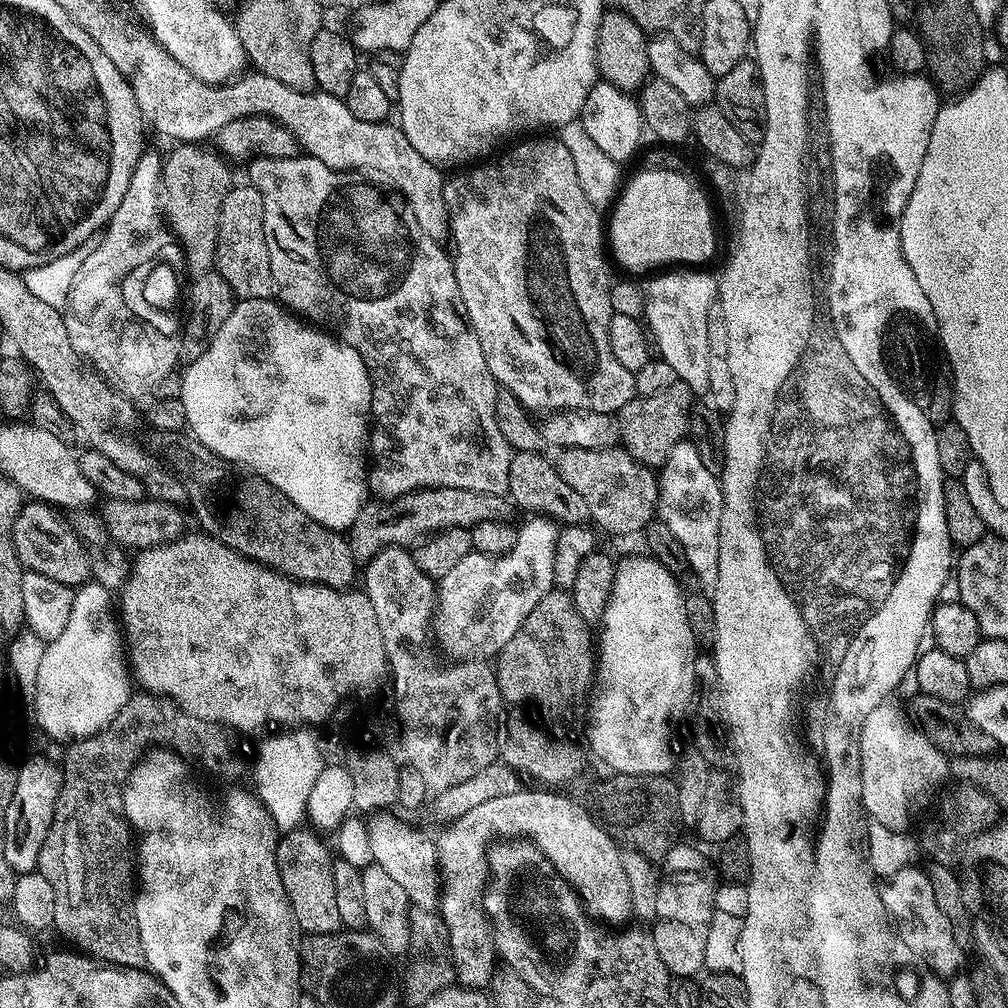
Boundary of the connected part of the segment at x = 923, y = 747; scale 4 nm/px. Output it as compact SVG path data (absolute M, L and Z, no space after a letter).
M890 700L879 704L870 714L866 716L860 731L859 760L860 777L862 778L862 807L867 815L875 822L886 828L903 827L908 818L925 807L934 790L944 778L945 759L938 754L939 745L930 742L921 731L918 731L915 724L909 720L907 711Z

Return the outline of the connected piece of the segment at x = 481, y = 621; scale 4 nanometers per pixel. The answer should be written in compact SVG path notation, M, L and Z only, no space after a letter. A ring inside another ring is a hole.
M528 518L524 525L516 528L514 546L504 556L487 556L473 550L466 554L466 558L462 558L462 562L458 562L458 566L454 566L454 570L439 577L434 603L434 630L436 626L436 640L452 658L495 657L501 650L507 649L510 638L514 638L522 622L528 620L530 610L538 606L538 602L547 592L553 591L557 531L557 525L551 519Z

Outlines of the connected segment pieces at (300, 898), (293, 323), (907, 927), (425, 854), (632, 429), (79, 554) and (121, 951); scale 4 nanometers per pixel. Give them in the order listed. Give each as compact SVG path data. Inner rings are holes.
M299 826L292 832L285 832L279 837L276 846L276 861L280 871L280 881L288 895L292 907L292 918L301 933L317 936L341 931L338 918L338 893L334 890L332 873L333 853L319 840L315 831Z
M275 299L270 300L240 300L233 303L230 318L222 322L222 330L214 334L210 346L206 346L204 353L196 360L187 365L188 369L182 372L182 390L180 401L186 410L186 428L192 431L195 443L206 446L214 454L218 454L223 460L232 464L239 464L241 468L247 468L249 472L256 472L266 482L270 482L302 514L314 518L322 526L332 528L334 531L343 533L352 527L352 523L358 518L366 501L369 499L368 491L368 469L366 467L366 449L370 444L370 413L372 411L372 383L368 377L366 366L354 350L354 346L344 343L343 340L311 323L305 322L301 317L291 313L287 308L281 306Z
M909 866L887 877L880 888L880 896L888 908L888 915L894 921L902 942L914 950L916 957L927 968L932 969L941 978L951 978L961 971L964 964L965 949L958 946L954 930L934 898L934 886L923 867Z
M378 810L367 821L373 863L382 866L386 874L406 891L411 905L433 909L438 899L434 894L432 837L429 833L423 833L392 814L394 813L388 810Z
M677 382L658 394L637 396L626 402L626 406L622 406L614 416L623 449L648 468L659 469L666 462L670 450L674 450L678 441L689 435L688 417L694 407L692 400L693 392L685 384Z
M28 502L21 507L20 517L12 527L12 541L20 564L27 571L54 578L54 582L62 582L69 586L87 584L92 575L89 549L78 537L71 523L67 519L59 520L56 515L57 511L43 502Z
M105 728L100 732L93 734L93 736L86 737L83 740L78 740L67 745L64 760L62 759L62 771L64 774L64 784L60 787L60 793L58 794L58 803L56 803L56 813L52 819L52 825L50 830L46 834L46 842L42 842L42 850L40 851L40 863L38 870L46 878L46 882L50 882L54 886L54 928L55 931L60 931L66 939L69 940L69 945L75 946L81 953L87 954L106 964L118 964L121 968L139 968L145 967L144 963L144 951L142 950L142 942L140 941L140 931L138 930L138 922L136 921L136 901L134 899L134 829L131 824L128 823L127 816L124 815L124 794L116 796L116 776L112 776L112 732L107 732Z

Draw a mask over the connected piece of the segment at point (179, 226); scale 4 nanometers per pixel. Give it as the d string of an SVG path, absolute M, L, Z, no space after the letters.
M196 142L177 143L173 147L176 149L168 157L163 157L160 169L162 216L171 235L180 239L182 264L184 260L192 278L213 271L216 262L216 222L228 189L234 184L232 172L228 169L231 167L224 157L211 147L204 147L208 146Z

